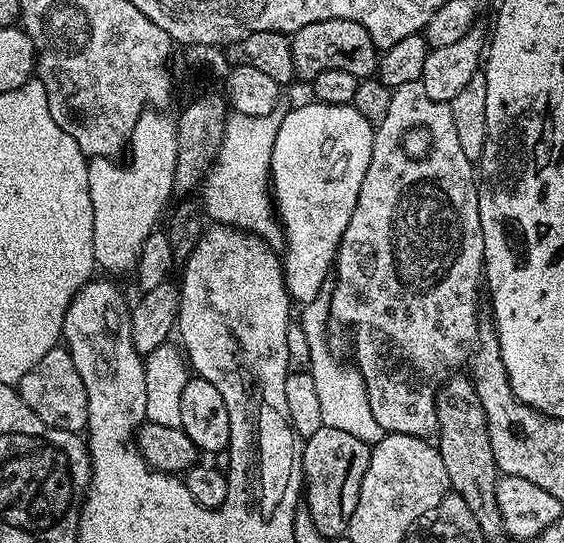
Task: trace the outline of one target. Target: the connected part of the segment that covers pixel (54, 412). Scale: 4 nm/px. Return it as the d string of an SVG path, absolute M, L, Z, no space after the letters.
M65 347L48 350L48 354L44 354L44 358L40 358L40 362L36 362L36 366L32 366L28 374L24 374L16 387L24 402L28 402L32 414L36 414L36 418L40 418L48 426L79 434L86 432L88 390L84 390L84 381L76 371L76 362L72 362Z

